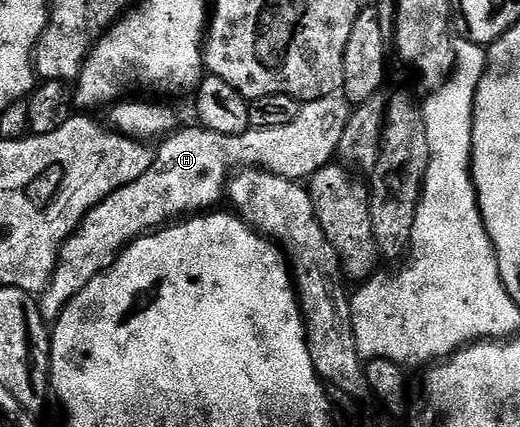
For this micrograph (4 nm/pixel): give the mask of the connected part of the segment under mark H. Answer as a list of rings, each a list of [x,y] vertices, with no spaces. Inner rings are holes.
[[[337,93],[304,103],[298,117],[294,117],[294,121],[290,121],[290,125],[282,125],[275,129],[249,127],[248,131],[241,135],[223,135],[222,133],[214,133],[203,125],[195,125],[196,127],[188,127],[185,131],[183,129],[173,131],[159,144],[160,151],[158,147],[150,169],[146,169],[146,173],[142,173],[142,177],[138,177],[138,181],[110,193],[110,197],[106,197],[92,209],[81,221],[76,232],[65,241],[48,288],[38,299],[42,317],[46,321],[54,321],[58,318],[64,312],[64,306],[79,291],[86,289],[86,285],[90,285],[90,281],[94,281],[94,277],[98,277],[106,270],[119,257],[120,252],[135,239],[140,239],[173,221],[180,221],[185,217],[195,216],[197,213],[211,212],[219,204],[216,202],[225,198],[228,180],[237,169],[259,169],[287,179],[311,180],[316,172],[329,166],[337,158],[342,133],[346,133],[349,114],[348,100],[344,98],[343,94]]]

